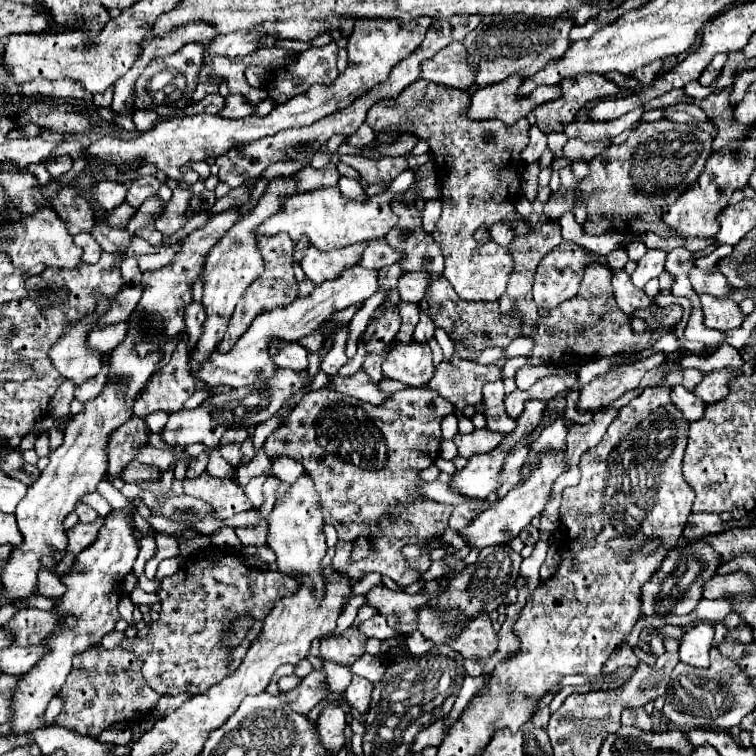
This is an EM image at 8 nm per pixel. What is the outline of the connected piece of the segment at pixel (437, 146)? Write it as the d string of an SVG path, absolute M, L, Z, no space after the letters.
M419 79L405 87L399 97L377 101L367 113L367 123L373 129L409 129L419 139L427 139L435 157L439 199L443 203L443 213L435 223L433 237L443 247L445 277L465 301L497 301L505 293L507 275L513 267L510 247L501 249L489 241L477 241L473 235L481 225L487 227L499 219L515 221L517 237L533 231L531 223L519 219L509 195L509 183L521 183L521 151L529 141L529 123L527 119L519 119L515 125L505 125L501 121L471 121L465 117L469 101L471 95L467 91Z

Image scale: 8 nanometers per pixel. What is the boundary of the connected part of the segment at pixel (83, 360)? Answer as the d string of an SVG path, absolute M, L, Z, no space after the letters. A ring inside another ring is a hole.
M99 299L95 315L87 315L77 323L69 323L67 335L63 335L59 343L49 351L55 369L73 385L81 385L101 371L101 355L97 351L89 351L85 341L95 325L97 313L107 311L107 307L109 299Z

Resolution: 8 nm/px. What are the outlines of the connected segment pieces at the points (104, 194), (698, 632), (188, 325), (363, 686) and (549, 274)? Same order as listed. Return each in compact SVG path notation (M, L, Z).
M101 179L94 185L92 194L104 210L112 211L125 202L127 187L124 183Z
M709 623L693 625L681 639L679 645L679 659L681 663L693 667L709 667L709 649L713 641L715 629Z
M191 301L185 305L185 331L189 333L189 349L197 343L199 335L201 335L201 327L205 321L205 311L201 307L199 301Z
M353 675L351 683L349 683L347 691L345 691L345 697L347 697L349 705L353 705L359 713L363 713L363 715L365 715L365 713L367 713L367 709L369 709L371 691L373 691L373 685L371 685L367 679Z
M563 241L559 247L555 247L551 253L547 253L539 267L537 267L537 275L535 275L535 285L533 285L533 299L539 307L545 307L545 309L553 309L557 307L559 303L571 299L577 295L579 287L581 287L581 281L583 281L583 275L585 275L585 269L593 263L599 263L597 255L595 253L589 253L589 249L577 245L577 243L571 243L571 241Z

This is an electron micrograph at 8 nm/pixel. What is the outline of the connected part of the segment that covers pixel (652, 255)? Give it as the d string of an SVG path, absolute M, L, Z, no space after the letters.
M647 251L645 257L637 263L637 269L631 275L635 287L643 289L649 279L659 277L665 269L665 253L663 251Z

